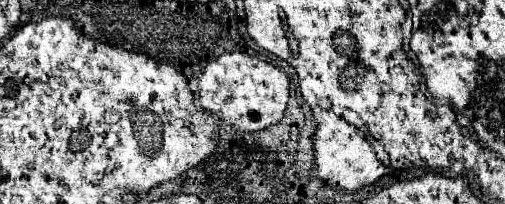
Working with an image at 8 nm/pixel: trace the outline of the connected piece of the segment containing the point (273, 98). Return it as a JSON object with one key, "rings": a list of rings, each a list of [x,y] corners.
{"rings":[[[245,51],[225,53],[205,67],[203,75],[199,77],[197,95],[203,109],[223,115],[223,119],[235,129],[261,131],[283,119],[289,99],[289,77],[281,67],[251,57]]]}

